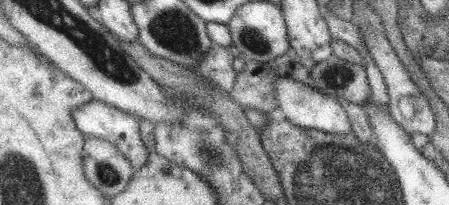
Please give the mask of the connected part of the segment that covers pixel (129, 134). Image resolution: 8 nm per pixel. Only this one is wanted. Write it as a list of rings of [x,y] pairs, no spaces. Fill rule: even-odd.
[[[93,99],[87,104],[82,104],[74,110],[74,119],[78,124],[78,129],[81,132],[91,137],[99,137],[103,140],[115,143],[125,156],[132,162],[135,170],[140,169],[144,164],[147,164],[150,149],[145,147],[143,142],[143,136],[141,136],[141,130],[139,130],[139,119],[137,116],[131,115],[131,113],[122,111],[120,108],[107,104],[106,102]]]

